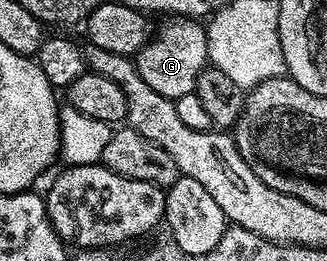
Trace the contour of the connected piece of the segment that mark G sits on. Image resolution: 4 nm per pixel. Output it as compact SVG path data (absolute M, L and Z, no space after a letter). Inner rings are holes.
M172 17L163 27L154 31L150 42L145 43L134 55L137 72L145 79L145 84L153 88L153 92L161 92L161 96L177 99L186 94L195 93L197 76L202 70L208 69L209 44L207 43L207 28L202 21Z

